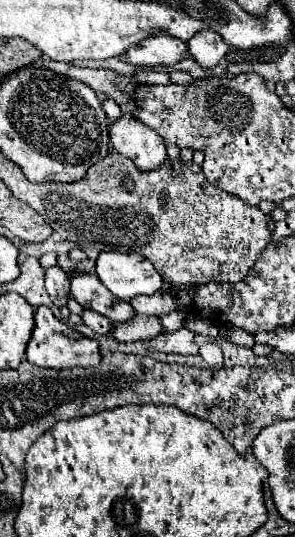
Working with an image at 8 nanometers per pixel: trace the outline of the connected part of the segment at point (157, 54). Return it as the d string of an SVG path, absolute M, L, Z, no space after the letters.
M158 34L126 50L124 60L134 66L174 66L178 60L182 60L182 52L186 50L188 50L186 44L180 42L178 38Z

